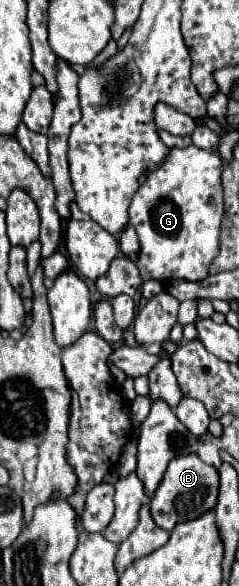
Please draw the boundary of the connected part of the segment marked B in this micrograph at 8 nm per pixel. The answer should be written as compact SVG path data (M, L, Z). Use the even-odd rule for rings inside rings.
M197 454L177 456L169 462L165 478L151 498L151 514L157 526L171 530L179 522L195 520L197 516L203 516L205 512L213 510L217 504L217 496L219 496L217 468L211 464L205 464ZM185 504L187 504L187 516L185 516Z

